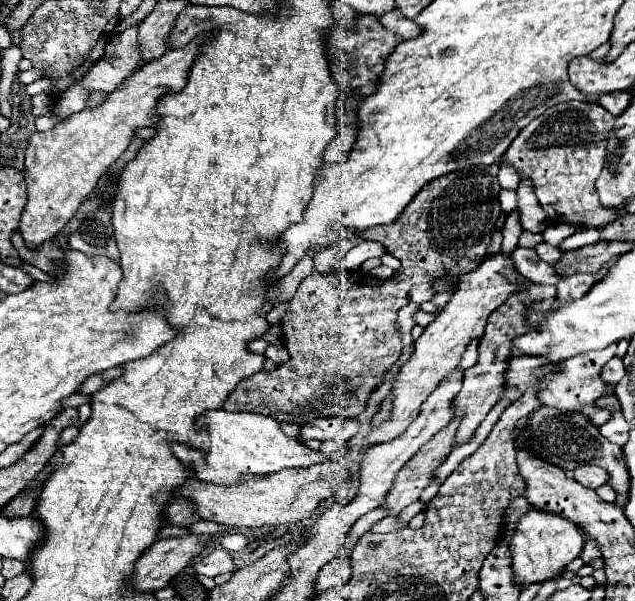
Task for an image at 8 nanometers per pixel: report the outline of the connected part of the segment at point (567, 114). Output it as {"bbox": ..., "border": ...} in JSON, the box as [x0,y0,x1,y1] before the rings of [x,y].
{"bbox":[504,103,617,227],"border":[[[558,103],[528,123],[504,153],[504,163],[512,165],[520,177],[530,177],[550,223],[602,227],[617,219],[616,209],[603,208],[594,189],[596,175],[600,175],[604,165],[606,139],[612,127],[614,115],[598,103]]]}

